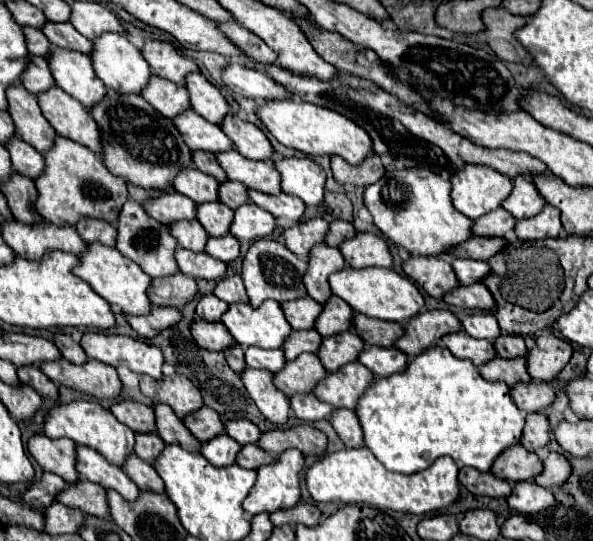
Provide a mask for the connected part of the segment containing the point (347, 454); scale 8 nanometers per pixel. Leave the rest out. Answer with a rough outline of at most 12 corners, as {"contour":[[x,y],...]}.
{"contour":[[367,447],[307,469],[313,501],[411,515],[459,497],[453,459],[405,477]]}

